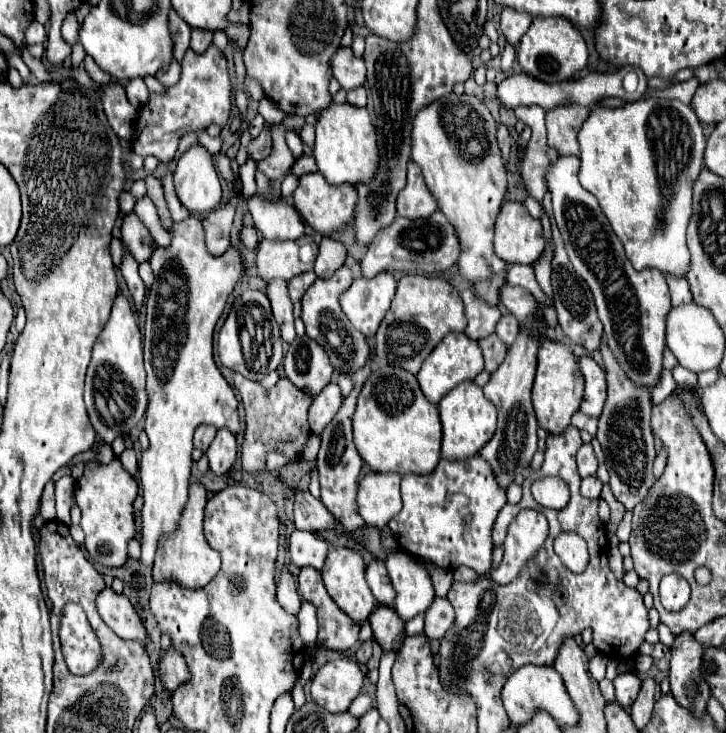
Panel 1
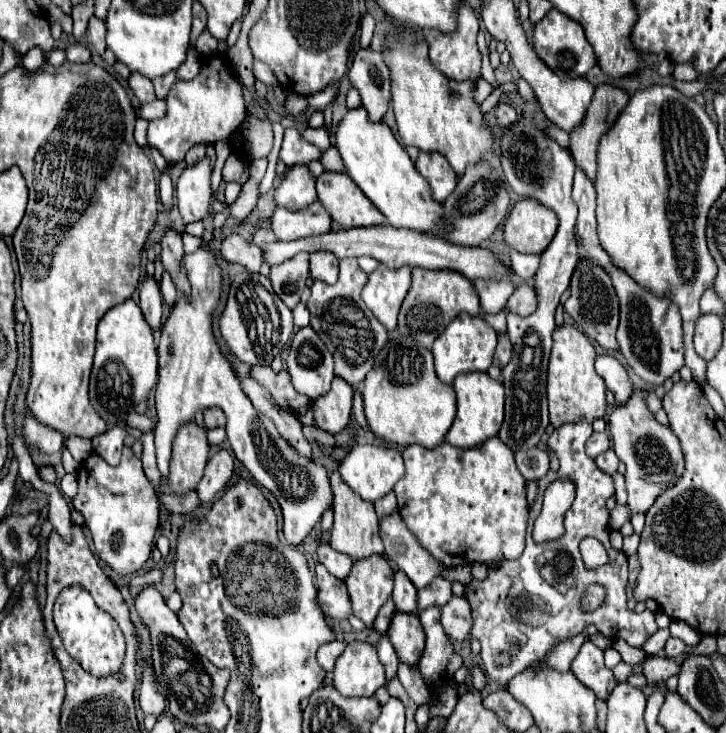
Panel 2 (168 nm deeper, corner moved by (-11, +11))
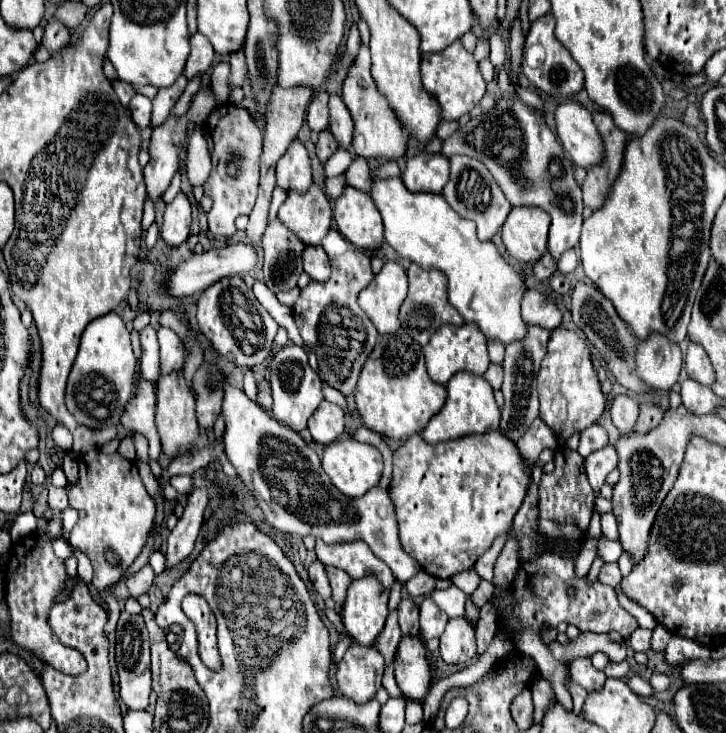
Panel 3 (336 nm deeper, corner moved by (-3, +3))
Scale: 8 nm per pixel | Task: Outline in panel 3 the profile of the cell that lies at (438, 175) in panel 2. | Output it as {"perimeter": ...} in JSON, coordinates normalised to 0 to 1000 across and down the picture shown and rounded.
{"perimeter":[[[609,210],[567,213],[554,235],[554,246],[565,262],[606,265],[620,243],[620,221]]]}

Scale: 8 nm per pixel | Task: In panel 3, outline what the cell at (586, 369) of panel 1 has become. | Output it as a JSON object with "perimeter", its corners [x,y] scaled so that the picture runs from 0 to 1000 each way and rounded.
{"perimeter":[[[851,538],[843,543],[840,568],[843,568],[846,581],[854,587],[854,592],[865,592],[873,587],[873,578],[879,570],[879,548],[868,540]]]}

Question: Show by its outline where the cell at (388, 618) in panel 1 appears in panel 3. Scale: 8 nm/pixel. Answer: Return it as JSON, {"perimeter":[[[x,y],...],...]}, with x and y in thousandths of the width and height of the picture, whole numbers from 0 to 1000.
{"perimeter":[[[556,868],[548,879],[548,889],[545,889],[545,900],[543,900],[543,922],[548,930],[548,939],[554,941],[554,947],[565,955],[576,955],[581,958],[590,936],[592,936],[592,903],[587,898],[587,881],[579,870],[573,868]]]}

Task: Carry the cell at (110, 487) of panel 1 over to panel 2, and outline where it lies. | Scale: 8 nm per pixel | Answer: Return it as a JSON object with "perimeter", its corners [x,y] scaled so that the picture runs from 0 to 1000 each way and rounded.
{"perimeter":[[[171,608],[163,636],[146,633],[135,619],[124,619],[107,641],[107,674],[99,690],[116,704],[116,720],[129,737],[129,750],[160,783],[174,786],[198,772],[209,756],[209,737],[218,723],[218,677],[179,608]]]}

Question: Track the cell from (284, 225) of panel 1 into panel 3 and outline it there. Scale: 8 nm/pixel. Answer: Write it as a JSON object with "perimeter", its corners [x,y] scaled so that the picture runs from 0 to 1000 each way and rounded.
{"perimeter":[[[405,191],[380,226],[380,251],[394,262],[419,265],[430,254],[427,216],[413,191]]]}

